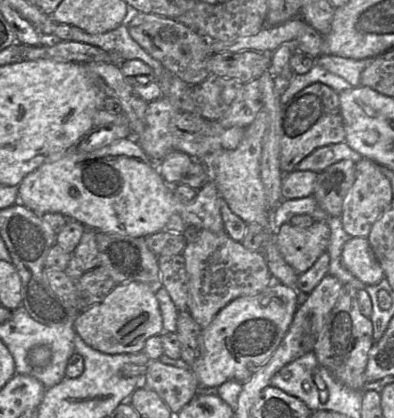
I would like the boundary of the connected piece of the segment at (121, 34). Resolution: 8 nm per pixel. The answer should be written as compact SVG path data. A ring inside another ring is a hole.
M121 24L114 30L103 34L91 35L83 30L73 27L71 41L82 42L97 46L111 55L116 55L121 62L138 59L149 65L158 82L164 72L163 65L152 58L130 35L127 25Z

